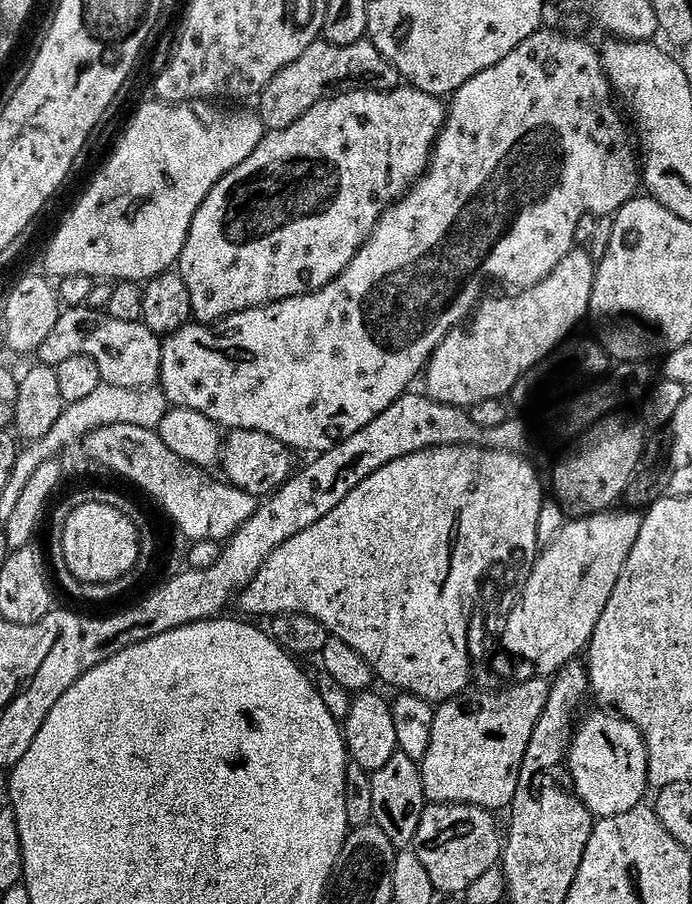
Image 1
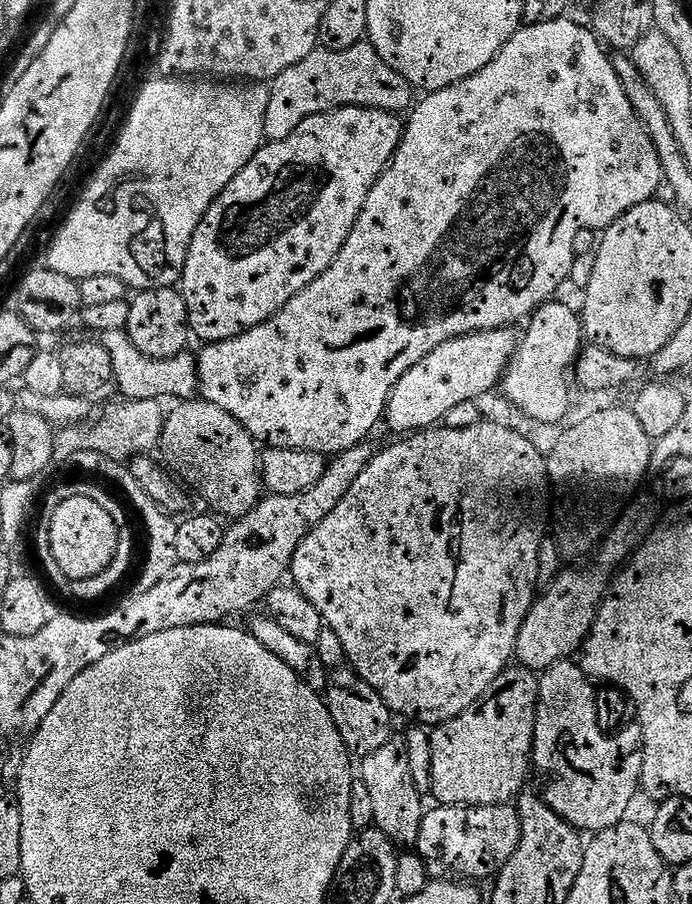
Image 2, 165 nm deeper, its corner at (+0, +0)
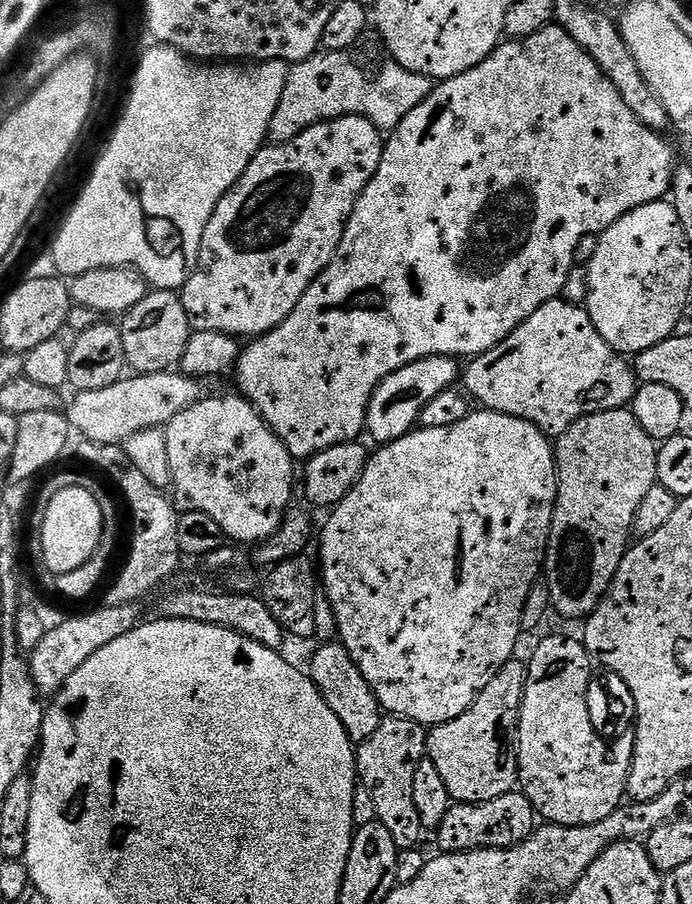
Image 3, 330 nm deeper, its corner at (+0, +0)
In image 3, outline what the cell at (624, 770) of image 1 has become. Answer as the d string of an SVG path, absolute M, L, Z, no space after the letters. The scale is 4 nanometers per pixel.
M548 636L527 661L528 677L524 687L524 704L520 708L518 743L514 751L518 761L518 784L537 813L549 824L586 826L610 818L621 807L628 786L635 735L627 734L611 743L596 732L587 708L588 685L594 677L593 657L579 639Z

